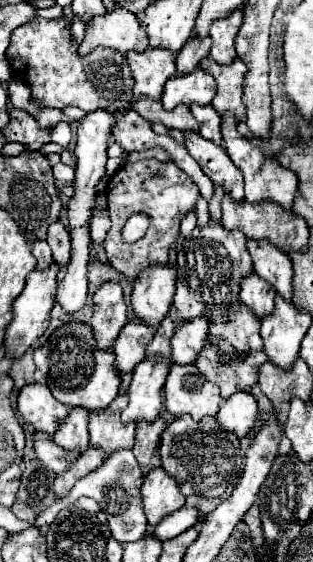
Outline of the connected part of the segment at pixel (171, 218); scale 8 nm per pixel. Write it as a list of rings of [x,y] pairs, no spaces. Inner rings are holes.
[[[146,159],[146,161],[136,161],[130,163],[126,161],[108,181],[108,211],[112,219],[112,227],[106,235],[104,247],[108,253],[108,261],[114,269],[124,273],[126,277],[136,277],[146,265],[164,265],[168,261],[168,249],[176,241],[180,233],[180,221],[182,217],[196,207],[196,197],[200,195],[198,187],[194,181],[182,173],[172,161],[160,163],[156,159]],[[134,213],[144,213],[150,217],[150,227],[142,239],[136,243],[124,243],[122,239],[122,227],[128,221],[130,215]]]

